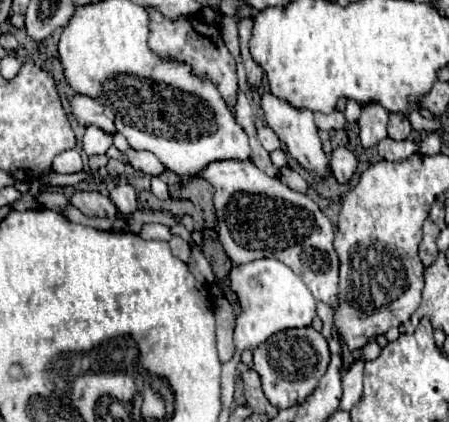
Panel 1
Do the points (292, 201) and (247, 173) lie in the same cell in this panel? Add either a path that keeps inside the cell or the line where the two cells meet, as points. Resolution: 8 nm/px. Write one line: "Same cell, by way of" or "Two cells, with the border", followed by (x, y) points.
Same cell, by way of (271, 190)

